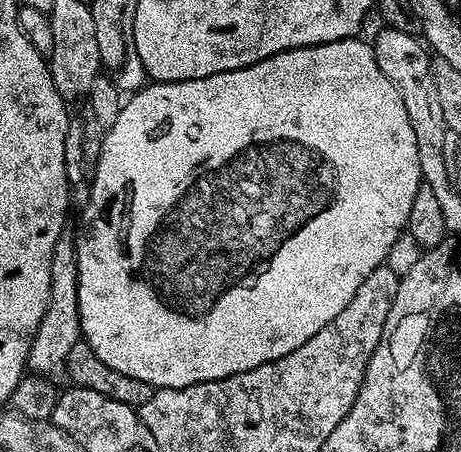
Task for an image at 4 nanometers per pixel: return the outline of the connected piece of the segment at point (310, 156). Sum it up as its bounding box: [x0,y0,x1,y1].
[76,37,423,390]

